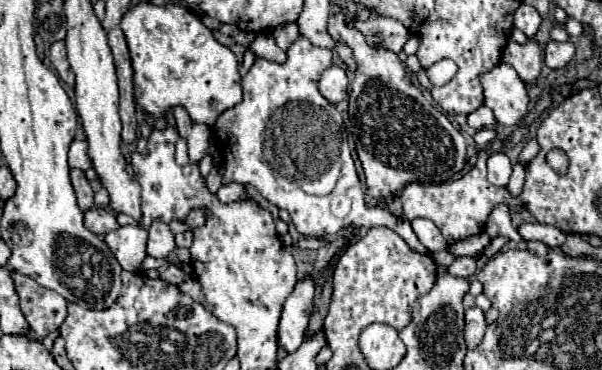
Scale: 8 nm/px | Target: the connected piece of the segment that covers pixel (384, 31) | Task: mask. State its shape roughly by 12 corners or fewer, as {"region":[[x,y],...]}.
{"region":[[391,17],[353,21],[373,47],[399,53],[409,31]]}

